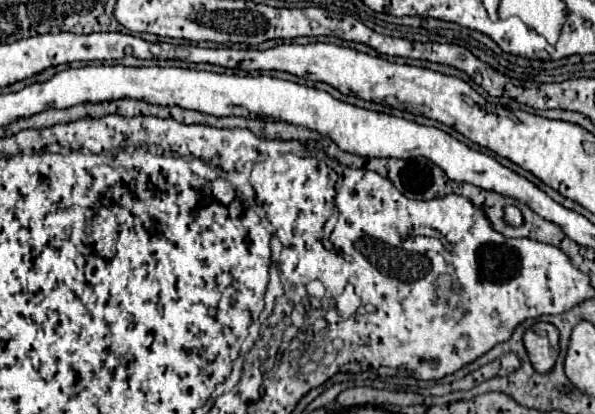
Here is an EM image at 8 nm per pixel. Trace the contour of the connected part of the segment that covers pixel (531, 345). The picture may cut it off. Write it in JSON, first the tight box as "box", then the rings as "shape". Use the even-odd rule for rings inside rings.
{"box":[525,322,559,372],"shape":[[[535,322],[525,330],[525,350],[537,372],[549,372],[559,356],[559,330],[549,322]]]}

